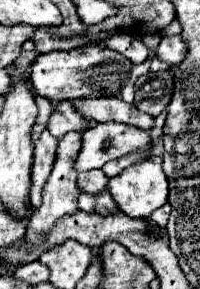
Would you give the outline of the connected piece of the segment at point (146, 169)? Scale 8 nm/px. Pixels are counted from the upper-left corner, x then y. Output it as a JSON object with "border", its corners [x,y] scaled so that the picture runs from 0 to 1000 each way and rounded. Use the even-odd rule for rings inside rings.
{"border":[[[745,543],[705,564],[675,564],[635,585],[615,585],[595,606],[575,606],[545,640],[535,640],[555,682],[575,689],[575,702],[595,709],[595,723],[645,744],[645,751],[675,751],[675,758],[705,758],[705,751],[745,751],[775,723],[795,723],[805,709],[825,709],[835,696],[835,612],[805,585],[805,543]]]}

